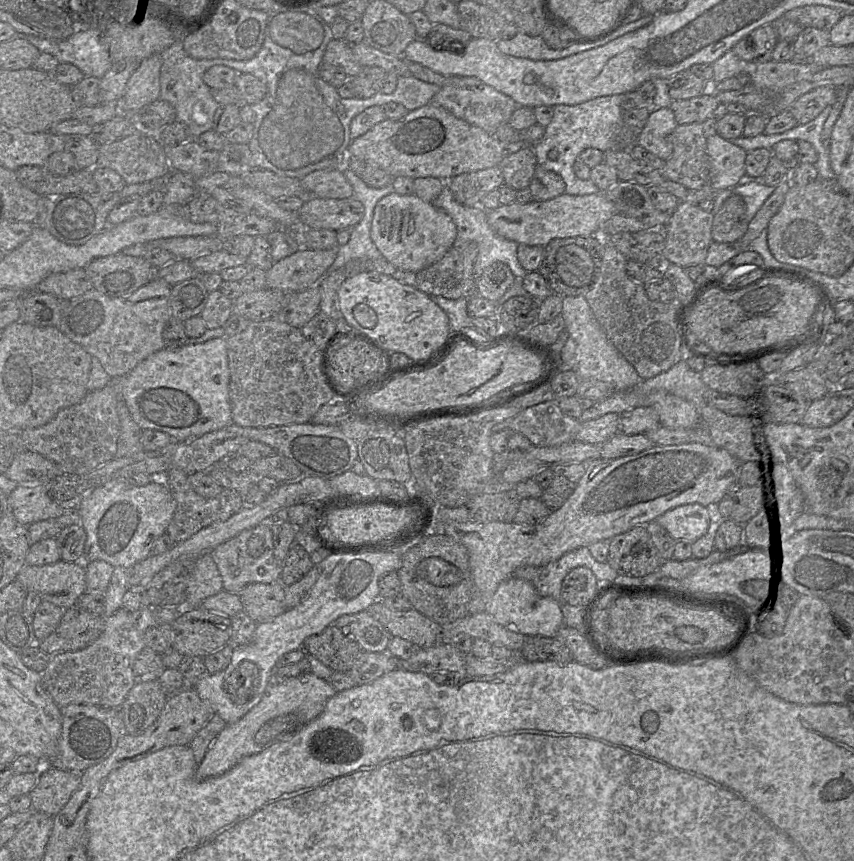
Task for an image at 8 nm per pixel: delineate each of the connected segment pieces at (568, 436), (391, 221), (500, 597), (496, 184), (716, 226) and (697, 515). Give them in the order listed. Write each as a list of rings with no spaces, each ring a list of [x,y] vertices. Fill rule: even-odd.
[[[557,400],[525,408],[509,422],[512,432],[525,435],[533,446],[552,447],[576,440],[580,421],[563,413]]]
[[[395,191],[383,197],[375,206],[371,238],[383,257],[402,271],[418,272],[439,261],[453,247],[457,227],[449,215],[433,203],[421,200],[415,194],[400,195]]]
[[[514,575],[502,581],[488,601],[486,612],[507,628],[513,628],[526,637],[556,636],[564,626],[561,602],[548,596],[541,596],[534,585]]]
[[[500,166],[459,174],[444,181],[454,199],[465,206],[478,206],[485,195],[505,184]]]
[[[740,195],[728,197],[714,215],[712,237],[718,243],[740,241],[749,226],[746,203]]]
[[[694,503],[670,509],[656,522],[675,540],[695,542],[707,531],[710,518],[705,506]]]

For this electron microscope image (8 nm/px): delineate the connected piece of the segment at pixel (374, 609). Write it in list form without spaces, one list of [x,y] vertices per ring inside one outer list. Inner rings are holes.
[[[378,600],[366,611],[379,621],[392,637],[403,638],[417,644],[421,648],[429,648],[441,643],[442,626],[415,609],[393,610],[386,607],[382,600]]]

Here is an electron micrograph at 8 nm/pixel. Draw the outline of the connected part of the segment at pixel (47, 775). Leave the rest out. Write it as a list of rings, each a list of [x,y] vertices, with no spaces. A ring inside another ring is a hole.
[[[44,765],[36,785],[29,793],[32,802],[31,811],[54,817],[68,803],[79,785],[78,773]]]

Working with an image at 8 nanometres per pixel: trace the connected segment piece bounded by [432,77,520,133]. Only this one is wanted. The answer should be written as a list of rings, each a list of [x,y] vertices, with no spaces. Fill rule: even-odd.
[[[452,77],[434,96],[433,103],[445,108],[459,119],[478,126],[490,133],[510,121],[512,113],[520,106],[515,100],[487,85],[476,77]]]

